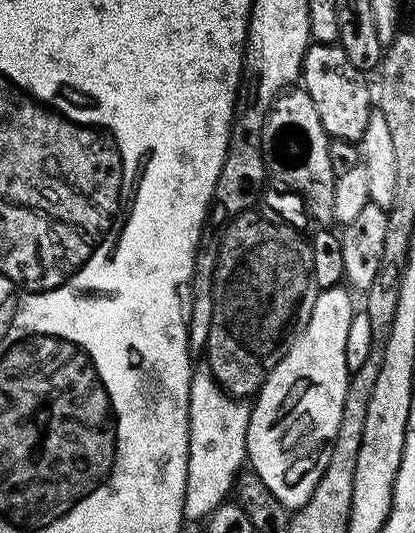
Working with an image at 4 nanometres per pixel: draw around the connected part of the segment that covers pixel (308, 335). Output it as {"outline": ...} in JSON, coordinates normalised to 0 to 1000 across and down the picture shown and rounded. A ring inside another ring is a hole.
{"outline":[[[827,535],[800,537],[793,544],[764,550],[757,585],[747,585],[747,608],[737,608],[689,668],[680,668],[675,681],[646,700],[636,722],[614,741],[617,756],[610,752],[602,762],[607,779],[593,818],[595,865],[605,880],[629,895],[631,906],[704,961],[747,938],[790,869],[790,846],[814,811],[814,788],[824,788],[824,750],[834,750],[843,707],[834,683],[834,623],[843,623],[843,600],[853,587],[846,555]]]}

